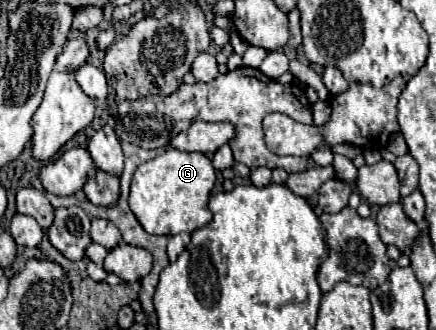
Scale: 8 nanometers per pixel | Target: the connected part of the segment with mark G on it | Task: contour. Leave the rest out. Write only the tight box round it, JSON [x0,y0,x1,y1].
[129,148,215,236]

